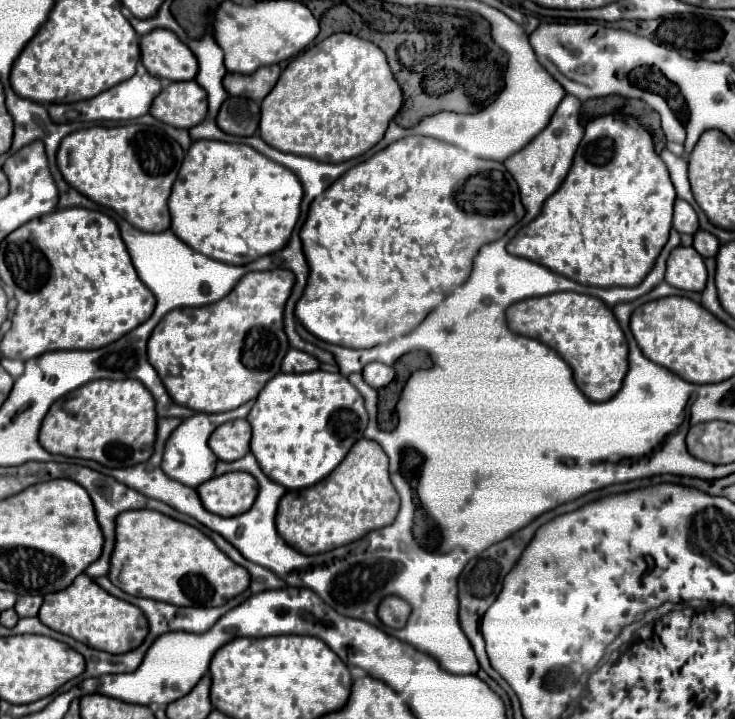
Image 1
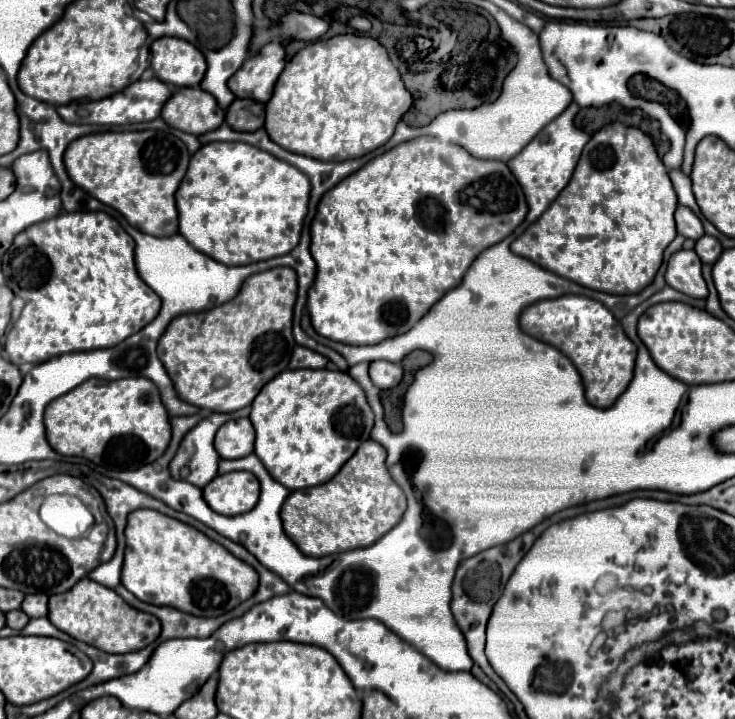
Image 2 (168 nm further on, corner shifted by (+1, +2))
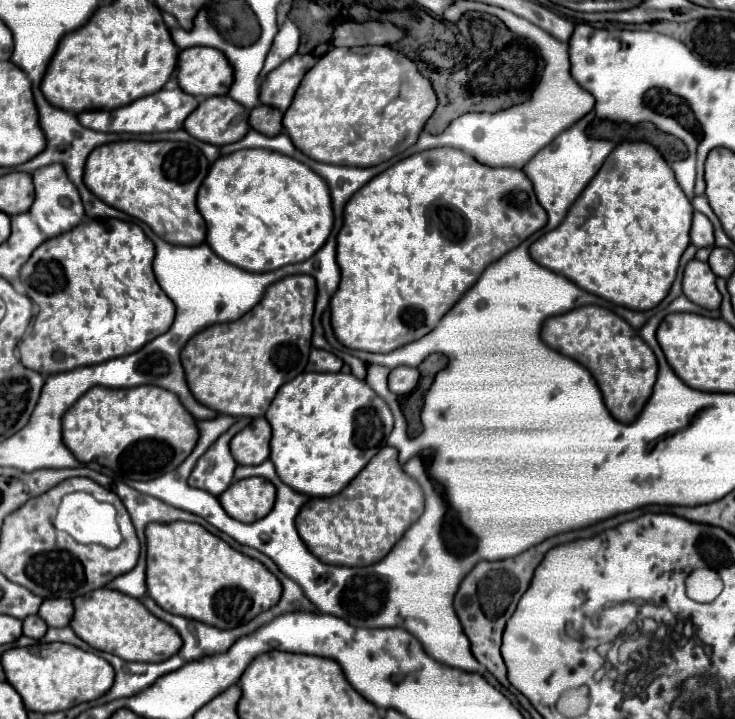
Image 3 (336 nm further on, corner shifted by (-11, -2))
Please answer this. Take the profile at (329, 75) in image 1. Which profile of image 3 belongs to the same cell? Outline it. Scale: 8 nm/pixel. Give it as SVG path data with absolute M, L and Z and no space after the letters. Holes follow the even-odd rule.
M388 46L332 48L304 76L284 114L284 128L312 160L376 166L410 148L436 106L430 80L402 52Z

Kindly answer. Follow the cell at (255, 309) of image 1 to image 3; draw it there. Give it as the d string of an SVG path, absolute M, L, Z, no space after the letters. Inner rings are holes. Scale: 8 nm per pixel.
M288 276L274 282L264 298L236 322L214 324L182 350L182 366L196 400L236 418L264 416L278 388L304 372L312 348L314 276Z

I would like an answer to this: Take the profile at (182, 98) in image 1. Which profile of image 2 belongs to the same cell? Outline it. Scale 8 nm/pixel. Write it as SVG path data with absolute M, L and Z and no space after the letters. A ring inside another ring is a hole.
M200 86L176 88L164 104L160 118L182 132L200 136L216 130L224 122L224 110L220 112L216 98L204 92Z

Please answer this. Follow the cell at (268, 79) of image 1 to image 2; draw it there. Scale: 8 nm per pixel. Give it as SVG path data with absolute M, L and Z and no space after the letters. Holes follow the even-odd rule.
M268 44L260 56L250 56L244 60L240 70L228 80L228 88L236 98L252 98L258 102L268 102L272 88L284 70L284 48L282 44Z

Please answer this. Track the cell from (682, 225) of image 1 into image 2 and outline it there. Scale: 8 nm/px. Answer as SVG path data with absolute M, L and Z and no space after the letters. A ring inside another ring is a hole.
M680 204L674 218L676 218L676 230L678 230L678 234L682 234L684 238L698 240L698 238L704 234L702 222L698 220L698 216L696 216L688 206L682 206L682 204Z

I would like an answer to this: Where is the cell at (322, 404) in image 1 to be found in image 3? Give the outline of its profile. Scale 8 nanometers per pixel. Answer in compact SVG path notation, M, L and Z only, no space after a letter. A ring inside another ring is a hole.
M304 372L294 380L286 382L276 398L272 400L266 420L272 426L272 442L270 442L270 460L276 466L276 472L284 484L296 488L306 496L334 496L342 488L346 488L356 474L370 462L372 456L378 454L380 448L386 446L386 440L392 432L394 418L388 404L354 374L320 374L320 372Z

